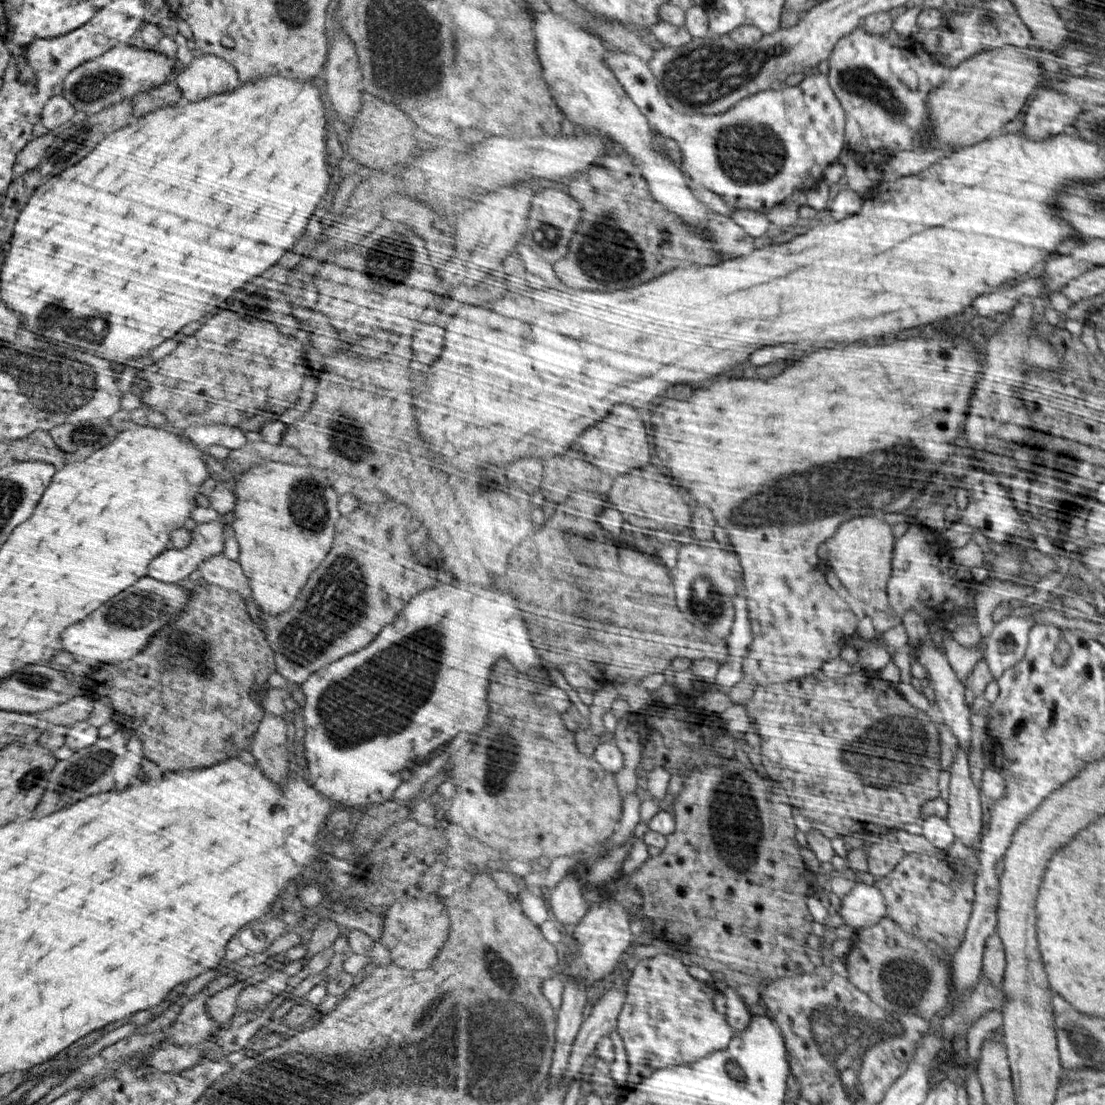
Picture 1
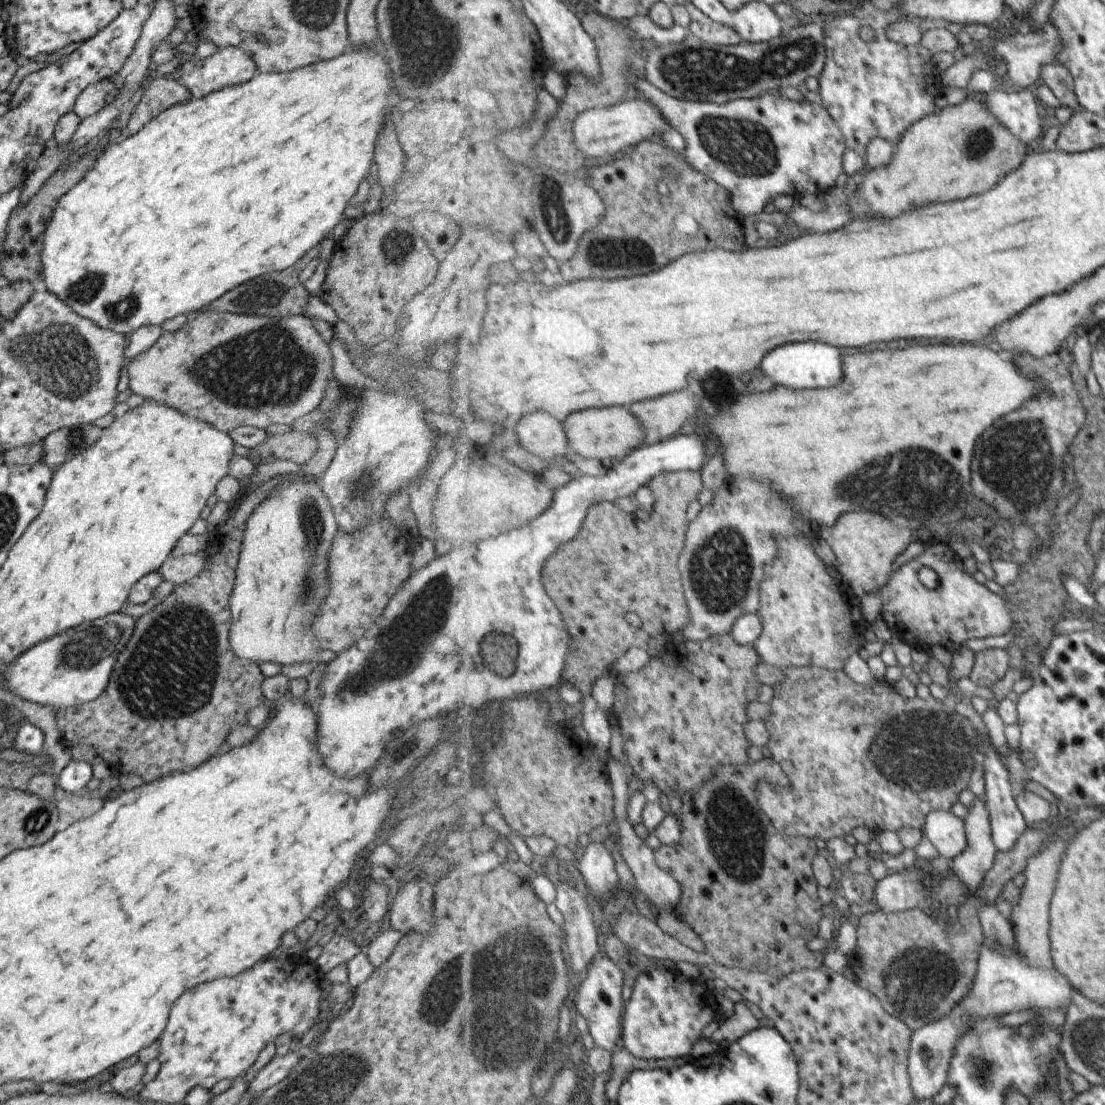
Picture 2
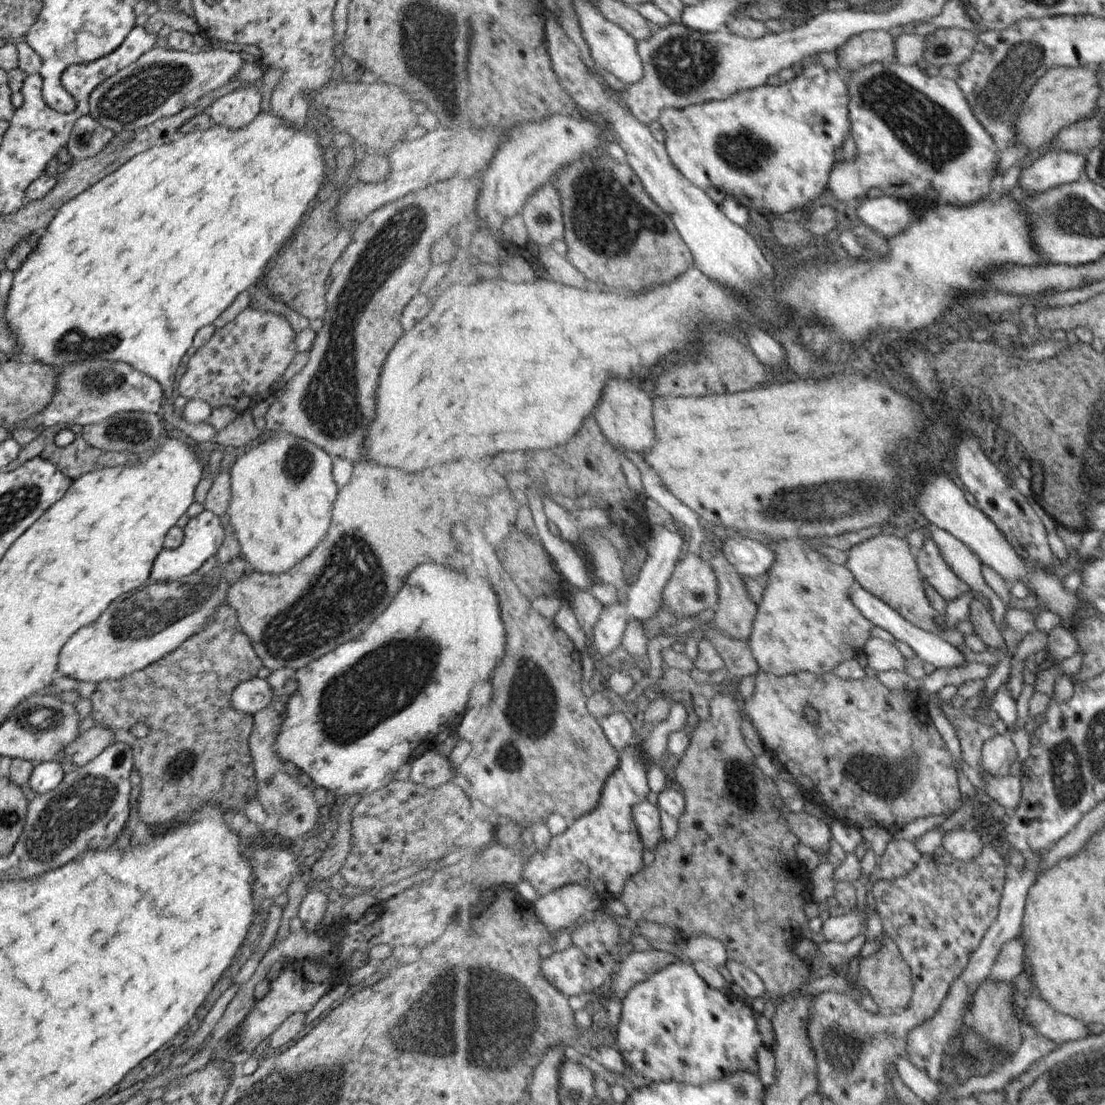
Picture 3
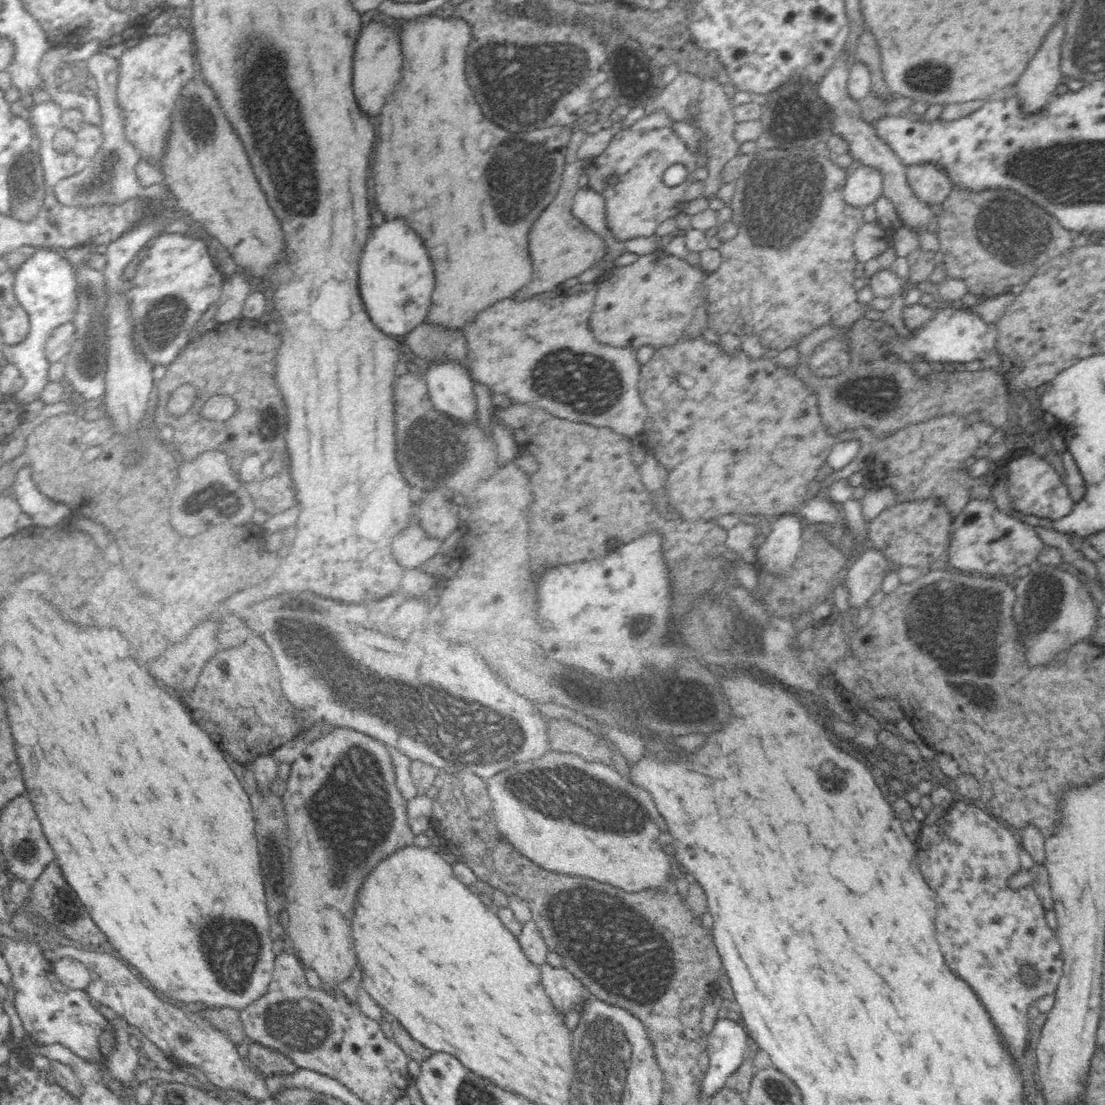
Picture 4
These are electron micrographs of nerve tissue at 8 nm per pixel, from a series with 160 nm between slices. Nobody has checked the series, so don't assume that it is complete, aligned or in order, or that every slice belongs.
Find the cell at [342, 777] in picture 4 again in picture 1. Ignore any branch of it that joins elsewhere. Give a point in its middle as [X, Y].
[235, 375]

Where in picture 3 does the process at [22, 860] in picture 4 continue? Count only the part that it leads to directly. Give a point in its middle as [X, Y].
[237, 109]

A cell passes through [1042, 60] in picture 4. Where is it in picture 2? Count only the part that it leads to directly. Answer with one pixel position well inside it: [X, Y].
[1005, 985]

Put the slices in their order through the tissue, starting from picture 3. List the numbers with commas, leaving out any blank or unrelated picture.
3, 1, 2, 4

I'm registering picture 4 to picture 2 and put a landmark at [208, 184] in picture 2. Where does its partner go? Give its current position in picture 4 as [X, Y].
[153, 860]

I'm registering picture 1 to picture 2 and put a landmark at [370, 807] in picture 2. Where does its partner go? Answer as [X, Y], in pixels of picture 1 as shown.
[364, 823]

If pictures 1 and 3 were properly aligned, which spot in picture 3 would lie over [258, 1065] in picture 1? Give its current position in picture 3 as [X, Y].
[280, 1063]

